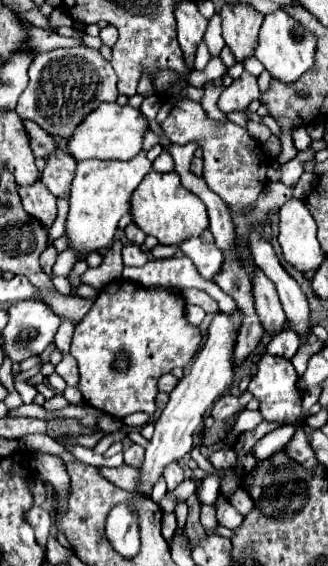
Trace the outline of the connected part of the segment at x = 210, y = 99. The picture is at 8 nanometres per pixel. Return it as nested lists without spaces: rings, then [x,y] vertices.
[[[218,77],[218,79],[212,81],[212,87],[204,87],[204,95],[202,95],[202,99],[200,99],[200,105],[202,105],[202,109],[206,111],[208,119],[212,119],[212,121],[216,121],[216,123],[226,123],[226,121],[228,121],[226,115],[224,115],[224,113],[218,109],[218,105],[216,105],[222,89],[224,89],[222,77]]]

